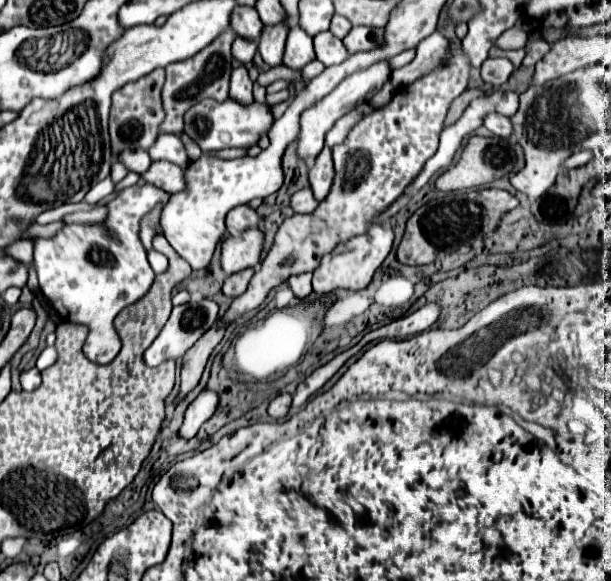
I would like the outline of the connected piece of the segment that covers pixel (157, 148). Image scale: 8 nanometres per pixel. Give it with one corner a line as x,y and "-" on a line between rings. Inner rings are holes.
160,134
156,142
148,148
148,154
152,160
166,160
180,168
188,164
188,154
176,134

